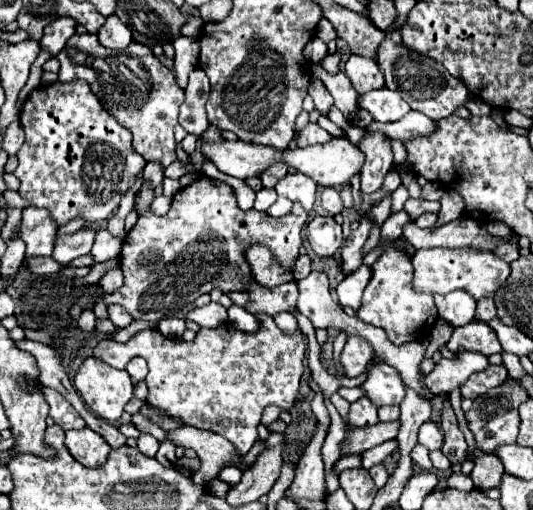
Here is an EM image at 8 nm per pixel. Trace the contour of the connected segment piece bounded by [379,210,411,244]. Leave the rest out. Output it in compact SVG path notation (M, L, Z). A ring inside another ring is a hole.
M401 210L401 212L397 212L397 214L391 214L391 216L383 222L383 226L381 226L381 238L379 238L379 244L397 240L397 238L401 236L403 226L405 226L407 222L411 222L411 220L409 220L409 216L407 216L405 210Z

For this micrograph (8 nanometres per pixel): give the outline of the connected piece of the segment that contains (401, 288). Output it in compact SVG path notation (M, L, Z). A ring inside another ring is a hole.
M385 244L383 250L383 256L373 264L373 278L365 288L363 304L357 316L365 324L383 328L387 332L387 338L395 346L401 346L403 342L419 340L419 336L425 336L431 330L431 326L437 320L437 308L433 304L431 294L413 292L413 264L409 256L393 244Z

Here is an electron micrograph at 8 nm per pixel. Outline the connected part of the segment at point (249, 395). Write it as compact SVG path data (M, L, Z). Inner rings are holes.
M257 314L255 318L259 322L259 330L253 334L245 334L235 326L221 324L217 328L201 328L193 342L185 342L181 338L165 338L159 330L143 330L135 334L127 344L117 344L109 338L103 338L95 346L93 356L107 362L113 368L125 368L131 358L143 356L149 364L149 374L145 380L149 386L149 406L179 420L181 424L221 434L237 448L237 454L247 454L253 442L257 440L257 424L261 420L263 408L269 404L277 404L283 410L289 410L295 404L295 394L299 392L299 382L305 372L305 342L301 330L297 330L297 336L285 334L275 326L273 316Z

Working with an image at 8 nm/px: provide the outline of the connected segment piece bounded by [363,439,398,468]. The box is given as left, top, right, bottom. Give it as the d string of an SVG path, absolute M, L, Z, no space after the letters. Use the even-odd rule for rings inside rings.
M393 439L367 450L367 452L363 452L363 468L371 468L371 466L383 462L385 458L394 453L397 448L398 441L397 439Z

